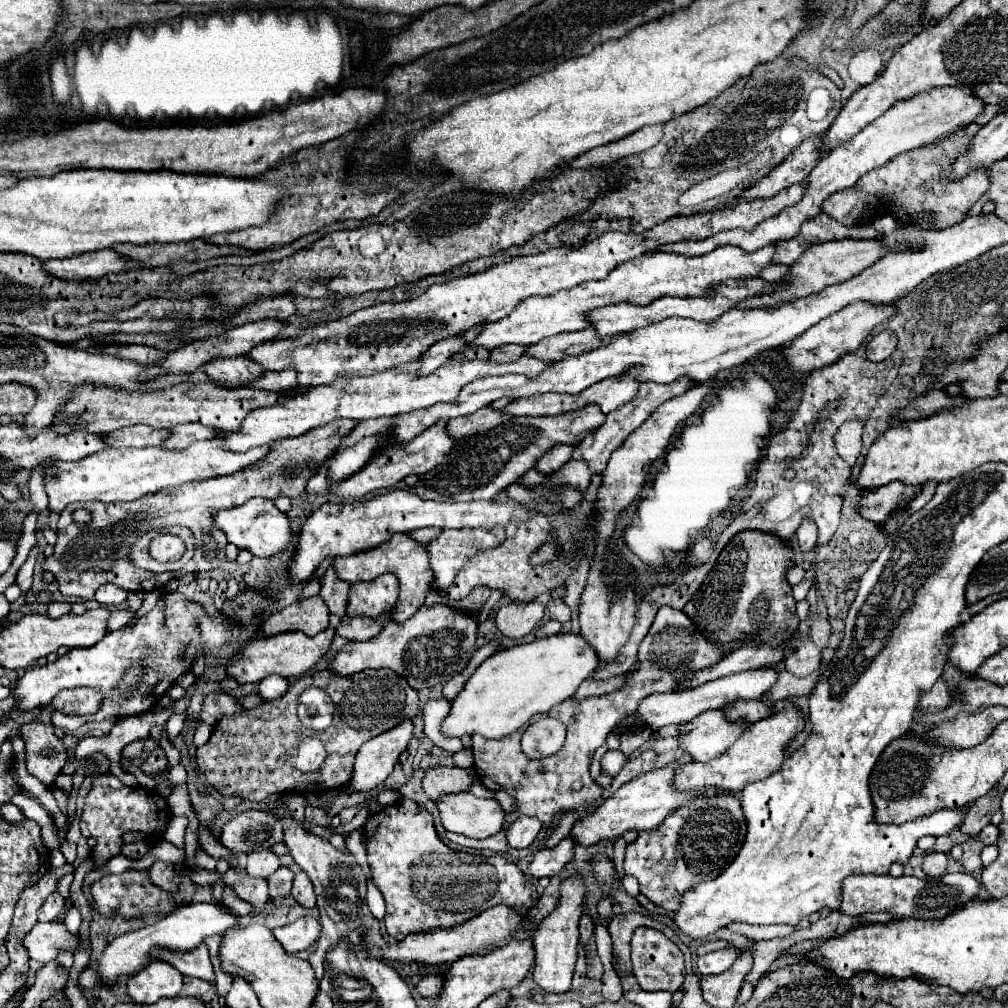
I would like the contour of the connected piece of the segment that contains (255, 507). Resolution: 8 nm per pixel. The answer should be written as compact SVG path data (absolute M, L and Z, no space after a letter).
M251 498L243 506L217 510L213 526L225 534L227 542L239 546L241 550L249 550L253 556L271 556L283 550L283 546L291 540L289 518L279 512L271 500L265 498Z

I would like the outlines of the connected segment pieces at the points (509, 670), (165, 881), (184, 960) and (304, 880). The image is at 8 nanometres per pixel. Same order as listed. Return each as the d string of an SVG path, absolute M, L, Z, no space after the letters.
M559 632L549 638L537 638L529 644L517 644L511 648L503 648L489 656L475 674L467 680L467 686L459 694L459 698L451 704L451 714L443 722L443 732L449 736L461 738L463 734L483 734L485 738L503 738L503 734L511 734L527 724L535 714L551 710L551 706L571 698L579 684L599 668L599 656L595 648L575 632Z
M153 862L149 868L149 880L165 892L175 892L179 888L179 876L175 874L173 864L167 862Z
M199 944L195 950L189 950L189 952L151 948L151 958L161 958L165 962L171 962L185 976L197 976L211 982L215 980L213 966L209 960L209 950L205 944Z
M297 872L297 874L295 874L291 896L293 896L303 908L315 908L315 892L313 892L313 886L311 886L311 880L307 878L307 874L303 874L303 872Z

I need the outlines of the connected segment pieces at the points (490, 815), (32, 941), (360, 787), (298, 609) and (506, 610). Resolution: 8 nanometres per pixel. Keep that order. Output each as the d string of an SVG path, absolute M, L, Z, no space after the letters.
M471 792L443 794L435 800L445 830L469 838L489 838L503 826L505 812L493 798L477 798Z
M37 922L25 936L23 936L23 946L29 954L29 958L47 964L57 958L61 950L75 950L79 946L79 938L71 936L65 928L65 924L57 922Z
M403 720L393 730L383 732L373 740L365 742L355 756L351 780L343 788L339 788L339 792L367 792L383 784L385 778L393 772L401 752L409 746L411 738L413 722Z
M311 596L283 608L277 614L271 614L255 630L261 632L263 636L293 632L293 630L301 630L307 636L315 636L327 628L327 622L329 622L327 604L323 602L321 596Z
M539 600L523 604L507 604L497 610L495 622L505 636L523 638L541 622L543 610L545 606Z

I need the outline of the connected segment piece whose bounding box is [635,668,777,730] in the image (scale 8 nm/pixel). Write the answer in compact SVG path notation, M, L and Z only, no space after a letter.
M759 668L759 670L747 670L739 674L731 674L719 680L711 680L699 688L683 688L683 690L673 690L673 692L661 692L661 694L651 694L649 698L643 698L639 704L639 710L635 712L643 722L651 728L657 730L667 724L683 724L695 718L695 714L707 712L707 710L717 710L725 706L727 702L735 700L759 700L777 680L777 672L771 668Z

